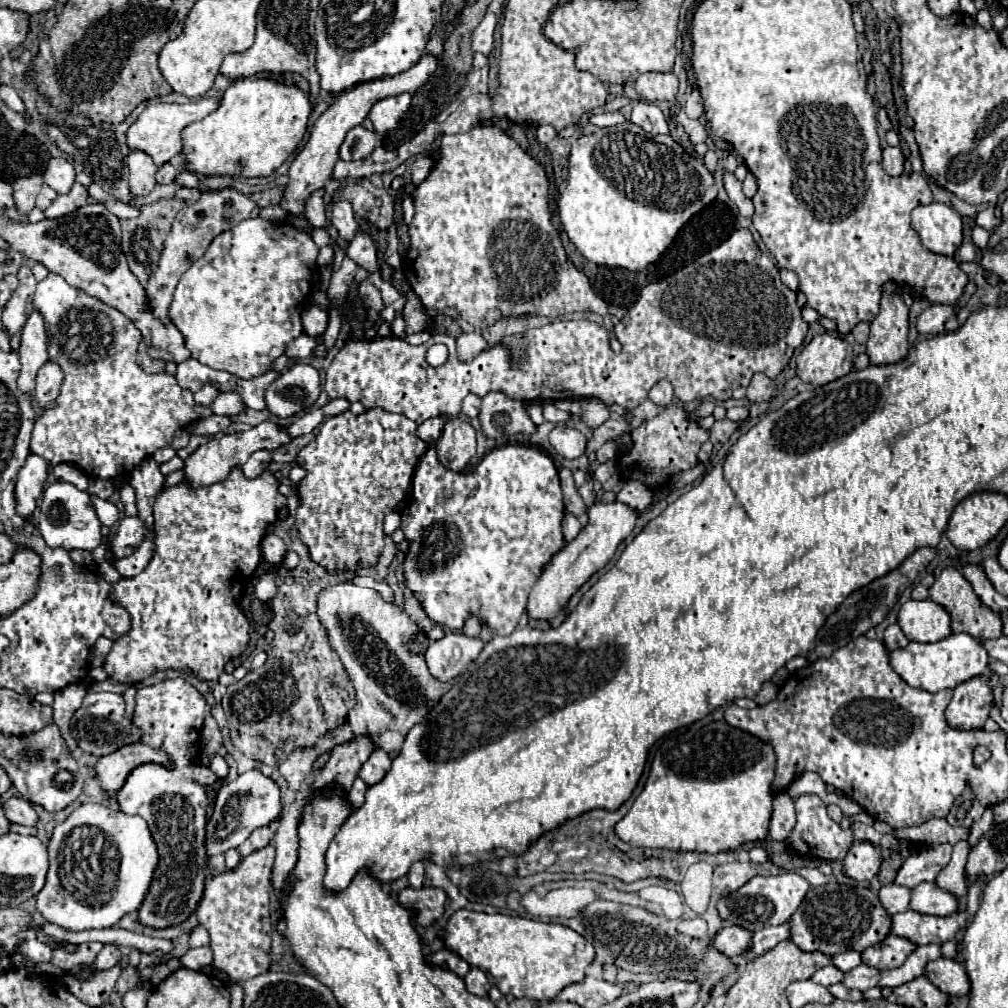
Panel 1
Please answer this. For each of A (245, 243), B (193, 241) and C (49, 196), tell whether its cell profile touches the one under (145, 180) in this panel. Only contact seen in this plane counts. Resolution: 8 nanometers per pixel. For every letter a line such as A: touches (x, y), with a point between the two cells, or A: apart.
A: apart
B: apart
C: apart

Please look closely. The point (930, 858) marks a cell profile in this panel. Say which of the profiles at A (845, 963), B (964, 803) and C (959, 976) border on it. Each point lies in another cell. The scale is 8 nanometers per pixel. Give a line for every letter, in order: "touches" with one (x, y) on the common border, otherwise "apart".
A: apart
B: apart
C: apart

